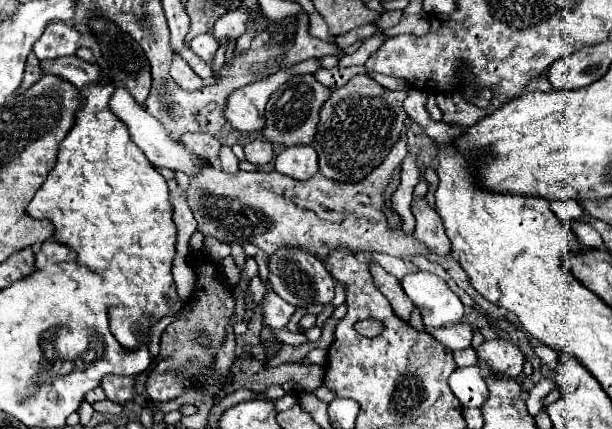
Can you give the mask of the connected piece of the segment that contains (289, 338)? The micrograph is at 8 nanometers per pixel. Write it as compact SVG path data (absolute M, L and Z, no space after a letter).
M273 329L271 331L273 331L272 333L275 335L276 338L281 340L282 342L285 342L285 344L291 344L296 347L308 341L303 332L300 334L296 334L288 331L287 329L282 329L282 330Z

